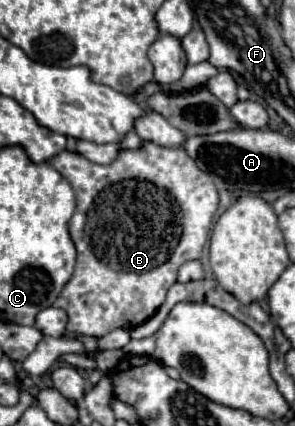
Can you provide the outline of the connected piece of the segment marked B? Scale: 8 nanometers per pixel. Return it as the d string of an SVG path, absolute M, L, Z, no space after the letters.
M149 140L143 142L141 148L137 148L137 150L121 150L119 156L107 166L93 164L87 158L83 158L79 154L71 154L67 150L57 154L51 160L51 164L55 166L57 172L61 172L69 180L69 184L71 184L71 188L75 192L75 198L77 198L77 210L75 210L71 222L69 222L69 234L71 234L75 246L77 246L77 266L75 266L75 272L73 272L71 280L61 290L61 294L57 296L53 306L63 308L69 314L69 330L71 330L71 334L85 334L85 336L97 338L97 336L107 334L109 330L115 330L115 328L127 328L129 330L129 328L135 328L135 326L143 324L165 302L165 294L167 294L169 286L177 280L179 266L183 262L187 262L187 260L195 260L195 258L201 256L203 244L205 244L209 228L211 228L213 214L217 212L217 206L219 206L219 196L217 196L217 188L215 188L213 180L203 170L197 168L197 164L183 152L183 148L163 148L163 146L159 146L155 142L149 142Z

